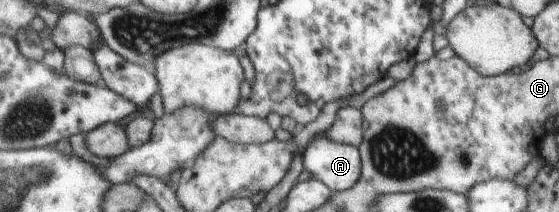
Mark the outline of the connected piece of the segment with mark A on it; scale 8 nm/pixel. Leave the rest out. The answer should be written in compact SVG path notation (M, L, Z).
M313 137L307 143L301 164L309 177L321 181L330 191L350 190L362 175L362 155L351 145Z

